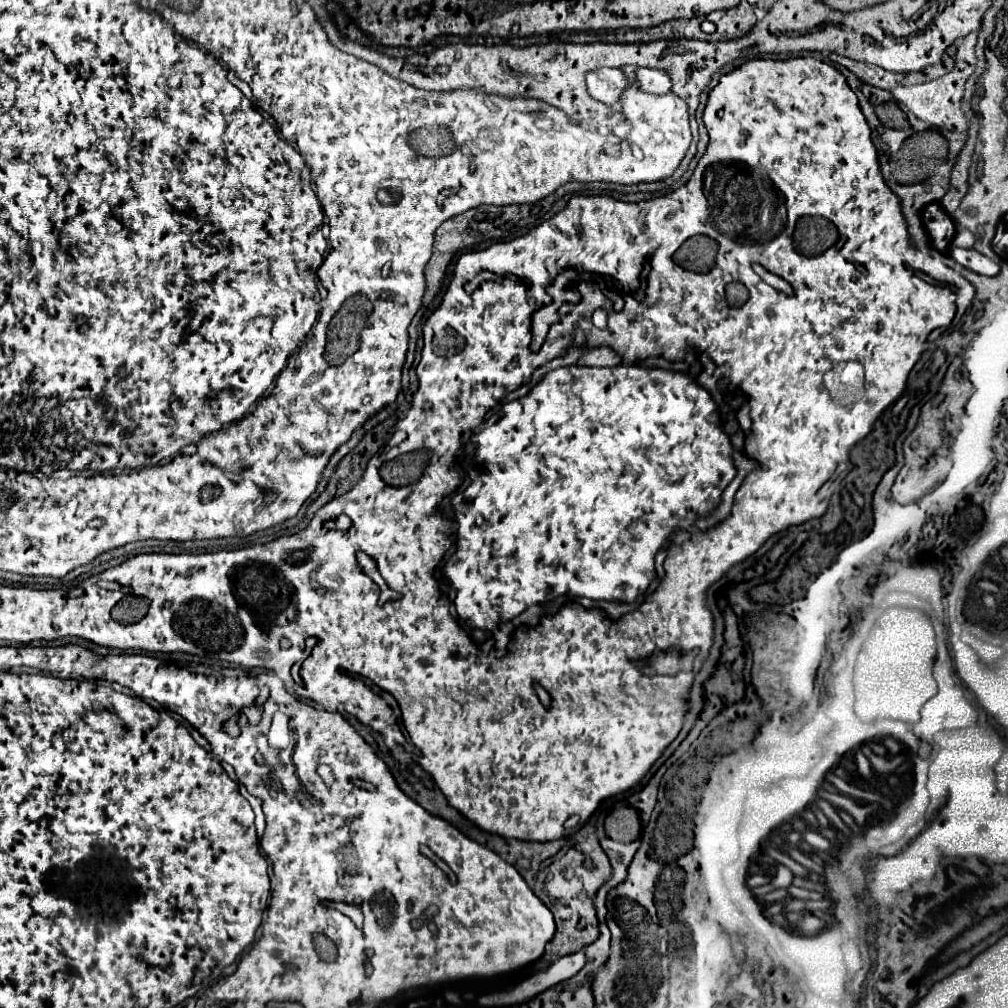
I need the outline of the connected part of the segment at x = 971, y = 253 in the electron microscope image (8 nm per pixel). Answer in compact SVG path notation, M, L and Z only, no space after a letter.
M951 247L951 257L961 263L963 267L981 273L981 275L997 275L999 273L999 263L985 257L983 253L975 251L975 249L961 249L961 247Z

